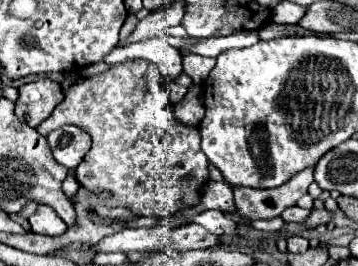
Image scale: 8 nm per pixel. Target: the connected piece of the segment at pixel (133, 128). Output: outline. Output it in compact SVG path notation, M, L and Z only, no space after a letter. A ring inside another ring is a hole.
M147 60L123 62L81 84L71 84L63 102L37 126L37 132L49 134L65 124L85 128L93 138L93 148L75 168L79 184L91 190L109 190L113 194L109 206L127 204L139 216L171 218L183 208L179 206L179 178L195 174L203 184L209 180L207 156L201 150L199 130L179 124L167 98L149 96L143 80L147 68Z

